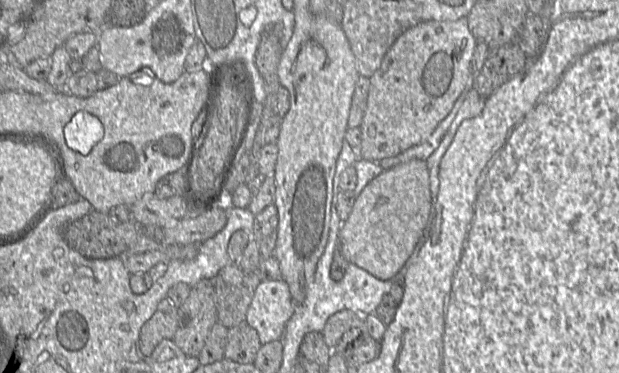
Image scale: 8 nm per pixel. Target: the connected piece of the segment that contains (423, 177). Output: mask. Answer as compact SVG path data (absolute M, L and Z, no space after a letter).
M412 159L406 163L384 170L371 180L356 198L348 218L339 230L339 248L349 262L369 270L382 279L394 279L407 270L416 250L421 250L419 241L423 236L431 207L430 175L424 160Z

